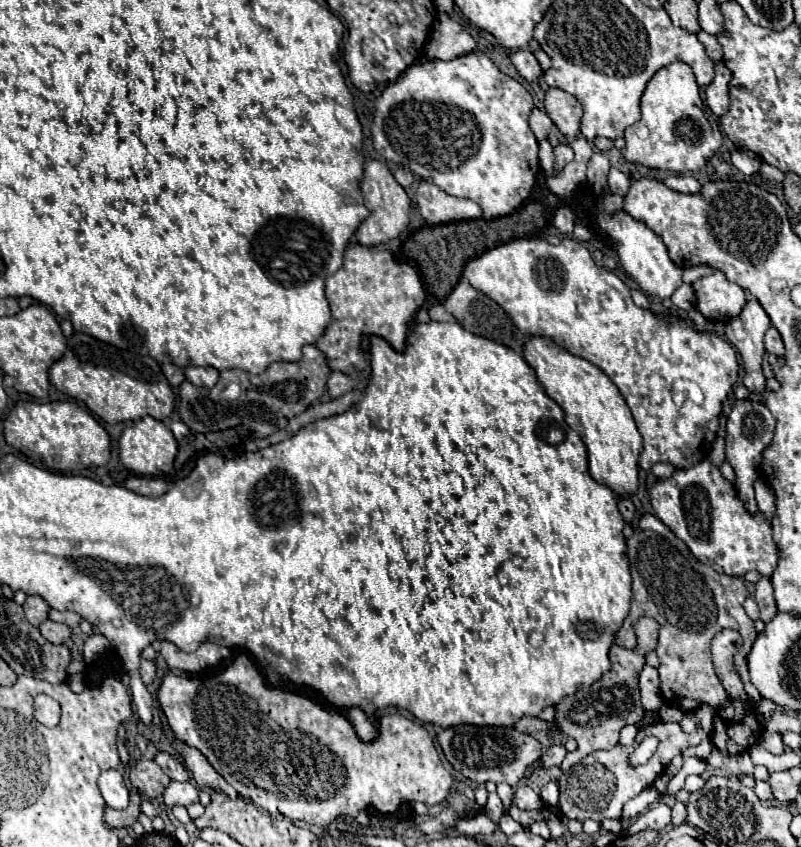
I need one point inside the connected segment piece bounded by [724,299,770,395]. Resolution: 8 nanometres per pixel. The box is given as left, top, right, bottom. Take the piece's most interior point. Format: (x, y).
(746, 332)

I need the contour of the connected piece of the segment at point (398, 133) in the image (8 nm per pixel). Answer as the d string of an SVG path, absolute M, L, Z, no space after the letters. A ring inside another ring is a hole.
M472 51L452 61L434 59L408 67L376 101L372 141L374 149L384 159L410 169L424 181L436 183L440 189L448 191L448 195L478 203L482 217L494 219L522 207L536 181L540 169L538 141L528 127L528 115L532 109L532 95L520 81L502 73L482 51Z

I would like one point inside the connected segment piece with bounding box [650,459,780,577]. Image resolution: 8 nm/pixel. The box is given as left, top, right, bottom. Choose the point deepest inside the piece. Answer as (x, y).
(704, 510)

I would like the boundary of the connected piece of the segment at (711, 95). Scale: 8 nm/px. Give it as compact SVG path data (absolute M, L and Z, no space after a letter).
M722 61L714 63L714 71L716 77L706 89L706 105L712 109L714 115L722 117L728 111L728 83L732 79L732 73Z

